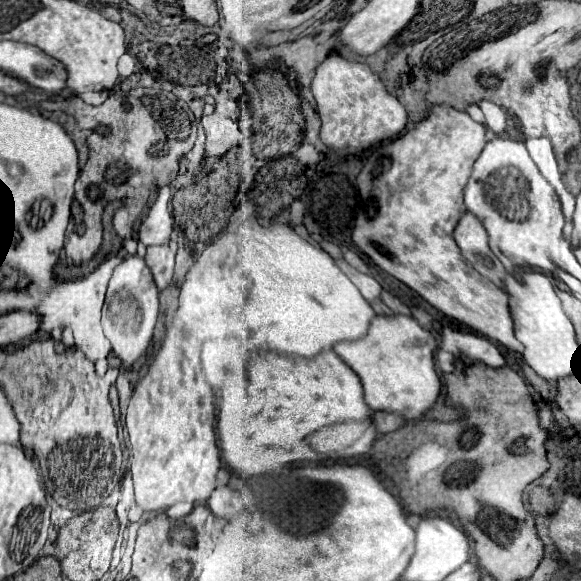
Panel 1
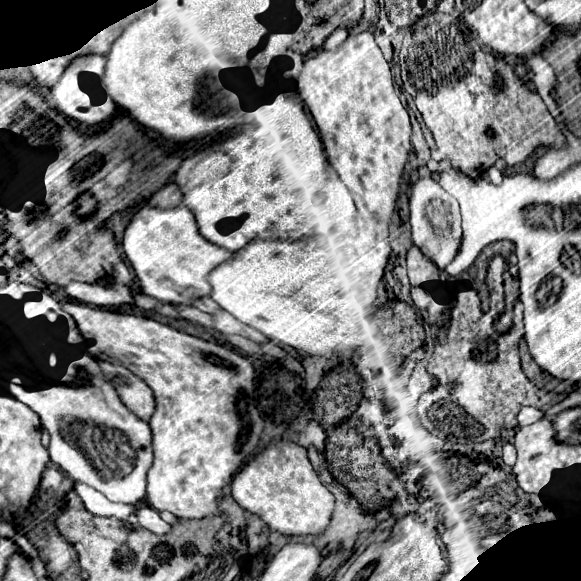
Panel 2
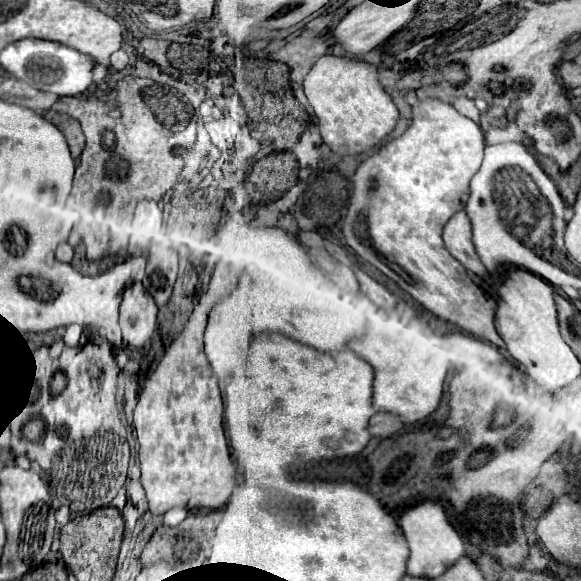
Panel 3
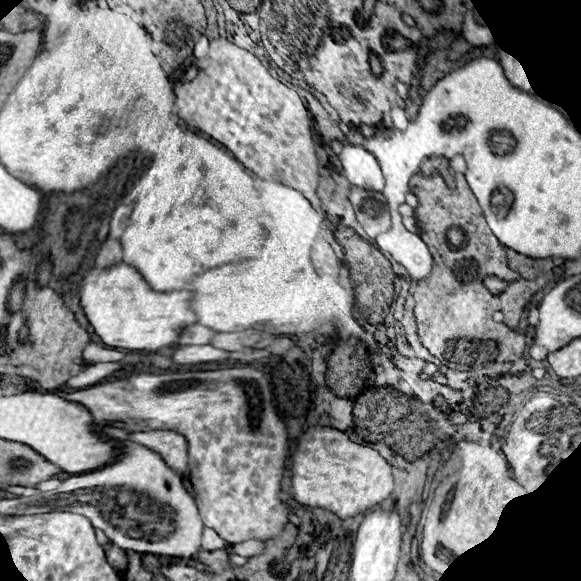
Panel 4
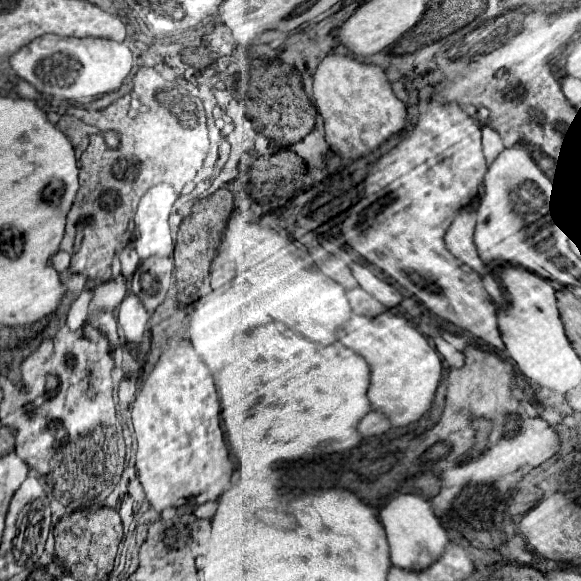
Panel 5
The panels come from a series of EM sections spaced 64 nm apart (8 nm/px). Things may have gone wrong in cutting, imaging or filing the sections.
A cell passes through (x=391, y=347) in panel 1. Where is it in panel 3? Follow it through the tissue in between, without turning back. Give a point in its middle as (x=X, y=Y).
(x=411, y=369)

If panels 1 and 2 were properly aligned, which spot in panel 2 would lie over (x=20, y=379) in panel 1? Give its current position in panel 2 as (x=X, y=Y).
(x=522, y=123)

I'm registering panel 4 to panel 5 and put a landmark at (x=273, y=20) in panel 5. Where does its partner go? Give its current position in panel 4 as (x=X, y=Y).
(x=456, y=482)

